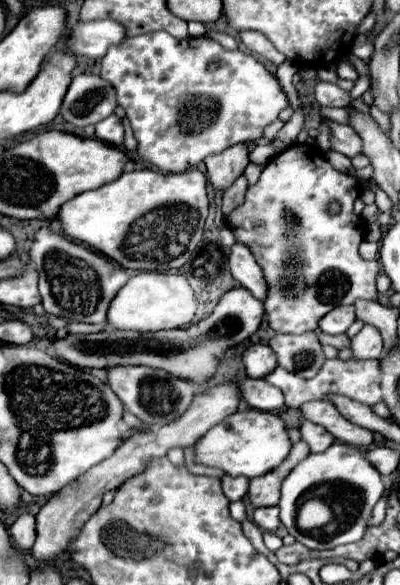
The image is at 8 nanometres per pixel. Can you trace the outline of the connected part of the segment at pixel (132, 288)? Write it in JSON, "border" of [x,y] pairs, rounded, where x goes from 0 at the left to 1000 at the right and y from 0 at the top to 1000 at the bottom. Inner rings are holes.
{"border":[[[343,465],[288,503],[268,530],[268,550],[278,561],[328,561],[348,568],[388,568],[413,561],[453,561],[488,540],[493,509],[478,499],[463,472],[408,465]]]}

